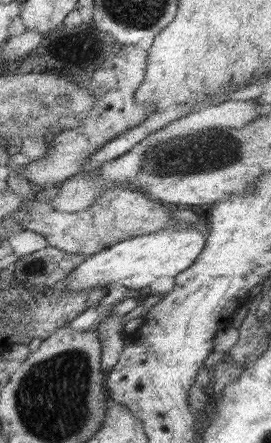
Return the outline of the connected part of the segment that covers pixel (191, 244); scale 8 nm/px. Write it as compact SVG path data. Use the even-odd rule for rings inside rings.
M173 227L161 229L150 235L123 240L107 247L96 254L87 256L79 263L65 280L65 286L73 292L89 290L97 286L109 286L119 282L126 289L135 291L149 287L158 277L177 277L182 271L193 265L199 253L205 247L203 232L195 228L175 230Z

